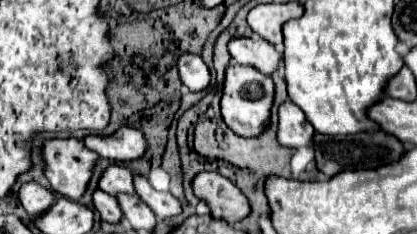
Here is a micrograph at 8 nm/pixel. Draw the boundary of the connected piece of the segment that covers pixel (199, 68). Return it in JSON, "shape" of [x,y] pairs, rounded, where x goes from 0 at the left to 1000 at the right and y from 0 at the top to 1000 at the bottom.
{"shape":[[[436,222],[427,248],[427,316],[436,359],[451,368],[451,385],[460,393],[489,385],[504,350],[504,308],[475,231]]]}

